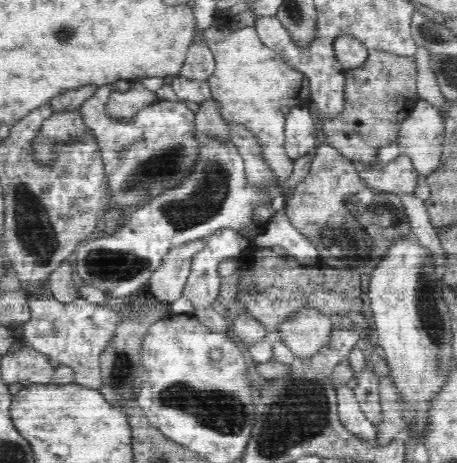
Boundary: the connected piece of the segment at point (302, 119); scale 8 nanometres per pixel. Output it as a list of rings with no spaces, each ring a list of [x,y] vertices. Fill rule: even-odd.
[[[294,105],[285,114],[285,143],[286,154],[296,160],[306,156],[316,149],[315,122],[309,106]]]

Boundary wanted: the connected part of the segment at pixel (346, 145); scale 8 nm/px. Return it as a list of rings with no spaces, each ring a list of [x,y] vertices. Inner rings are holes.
[[[371,51],[369,58],[362,67],[344,71],[345,80],[345,106],[341,114],[333,119],[326,119],[322,124],[325,133],[325,143],[334,147],[342,156],[350,159],[359,167],[373,167],[377,162],[377,152],[380,147],[385,147],[398,138],[400,126],[408,114],[412,112],[419,100],[417,91],[417,62],[413,56],[397,56],[391,52]]]

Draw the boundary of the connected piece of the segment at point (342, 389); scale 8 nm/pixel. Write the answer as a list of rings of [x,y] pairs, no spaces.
[[[338,385],[337,392],[338,418],[350,432],[359,436],[364,441],[370,441],[377,434],[377,425],[369,421],[368,417],[362,412],[354,389],[348,385]]]

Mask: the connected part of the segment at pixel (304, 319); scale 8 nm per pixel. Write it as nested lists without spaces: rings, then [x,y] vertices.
[[[302,308],[291,317],[280,326],[278,335],[295,355],[309,357],[327,345],[333,330],[328,315],[318,309]]]

